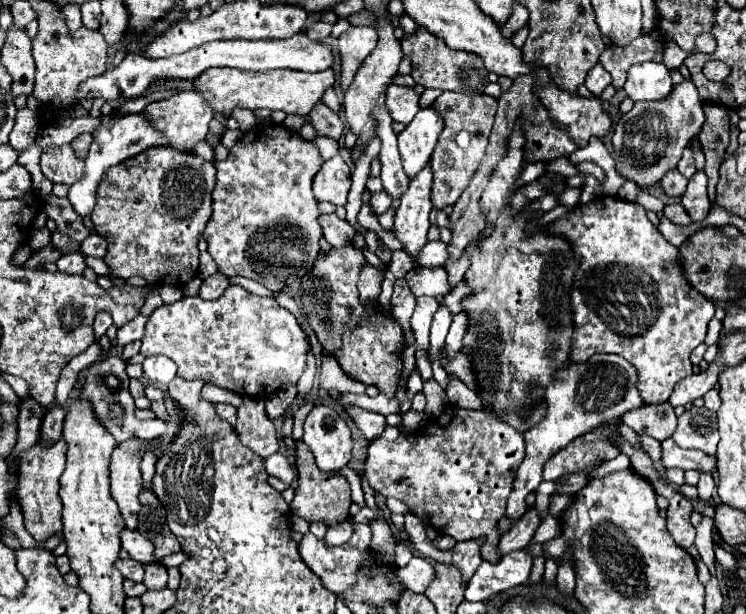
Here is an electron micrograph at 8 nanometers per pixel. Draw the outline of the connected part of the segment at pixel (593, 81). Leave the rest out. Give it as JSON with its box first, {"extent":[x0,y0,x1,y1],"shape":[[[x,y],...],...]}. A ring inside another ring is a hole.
{"extent":[586,65,612,97],"shape":[[[596,65],[586,77],[586,87],[594,97],[598,97],[610,85],[610,81],[612,81],[610,73],[606,69],[602,69],[602,65]]]}

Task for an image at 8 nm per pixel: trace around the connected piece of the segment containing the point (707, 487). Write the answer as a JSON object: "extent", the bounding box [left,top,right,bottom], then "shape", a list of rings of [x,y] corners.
{"extent":[696,473,716,501],"shape":[[[702,473],[696,487],[698,487],[698,497],[700,497],[702,501],[710,501],[710,499],[712,499],[712,493],[714,493],[714,489],[716,489],[714,477],[708,475],[708,473]]]}

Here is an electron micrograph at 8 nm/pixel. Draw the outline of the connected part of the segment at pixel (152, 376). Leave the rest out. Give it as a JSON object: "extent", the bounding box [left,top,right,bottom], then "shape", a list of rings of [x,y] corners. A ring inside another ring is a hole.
{"extent":[144,355,176,385],"shape":[[[154,355],[144,361],[144,375],[148,381],[158,385],[168,385],[176,377],[176,365],[172,359]]]}

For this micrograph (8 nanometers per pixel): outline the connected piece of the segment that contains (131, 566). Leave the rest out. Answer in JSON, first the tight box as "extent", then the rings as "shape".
{"extent":[114,559,144,583],"shape":[[[118,559],[114,565],[130,581],[140,583],[144,579],[144,567],[138,565],[138,561],[134,561],[134,559]]]}

